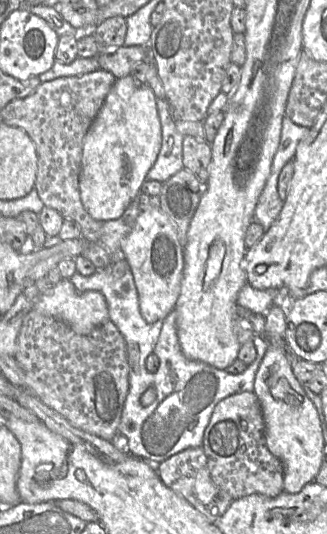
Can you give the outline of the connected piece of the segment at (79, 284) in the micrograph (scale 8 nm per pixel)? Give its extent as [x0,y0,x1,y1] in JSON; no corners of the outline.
[69,189,267,463]

